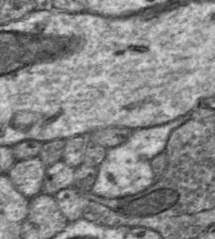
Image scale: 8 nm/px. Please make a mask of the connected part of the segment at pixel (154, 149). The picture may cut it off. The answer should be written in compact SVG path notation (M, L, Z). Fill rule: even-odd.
M187 113L163 125L135 129L126 142L108 148L106 157L98 166L98 175L91 192L105 198L119 198L140 193L150 187L155 182L151 160L165 151L172 131L189 120L191 114Z

